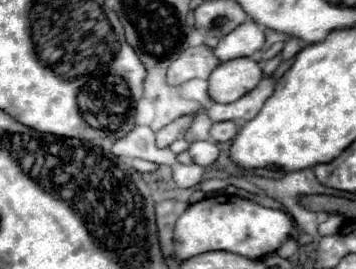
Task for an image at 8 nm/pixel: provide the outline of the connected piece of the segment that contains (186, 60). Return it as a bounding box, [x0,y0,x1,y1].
[167,45,221,85]

